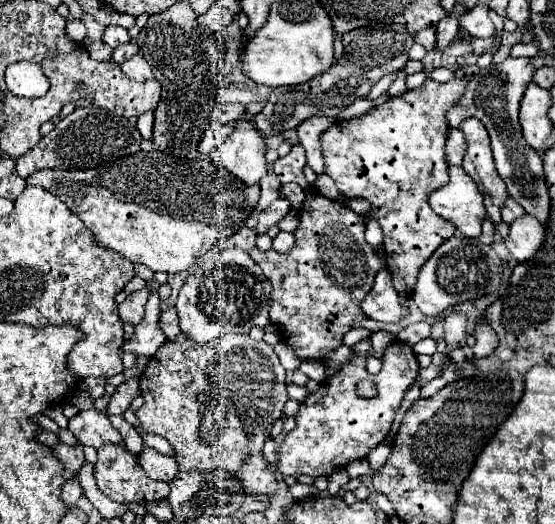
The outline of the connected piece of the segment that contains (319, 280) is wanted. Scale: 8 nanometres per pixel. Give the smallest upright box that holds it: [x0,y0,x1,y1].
[248,145,384,359]

